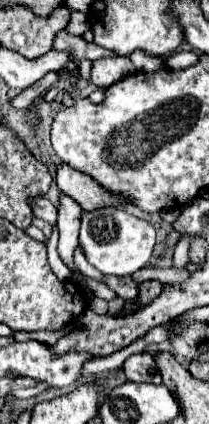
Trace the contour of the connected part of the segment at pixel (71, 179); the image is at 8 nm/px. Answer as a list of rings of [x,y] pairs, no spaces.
[[[60,164],[56,168],[56,184],[58,188],[74,198],[82,210],[98,210],[106,206],[136,206],[130,198],[122,194],[114,194],[94,182],[94,178],[82,174],[80,170],[74,170],[68,164]]]

